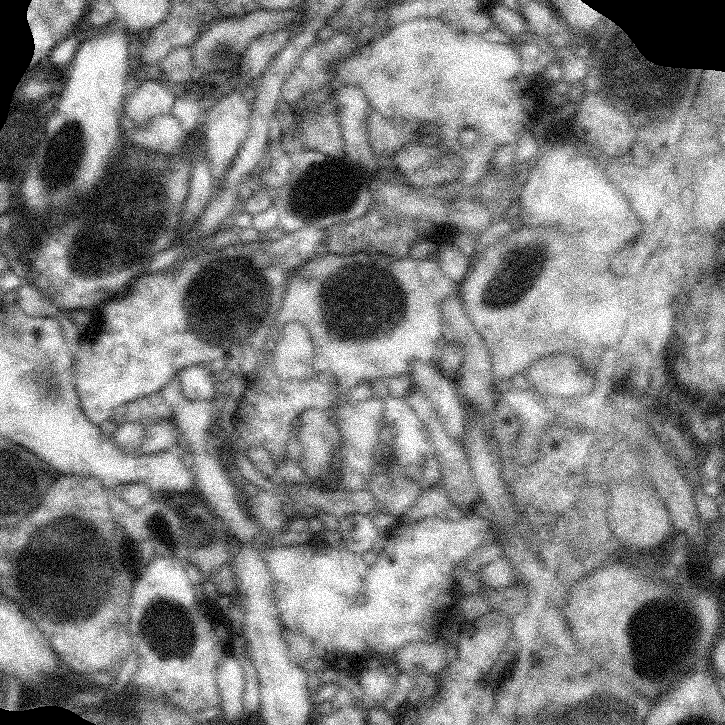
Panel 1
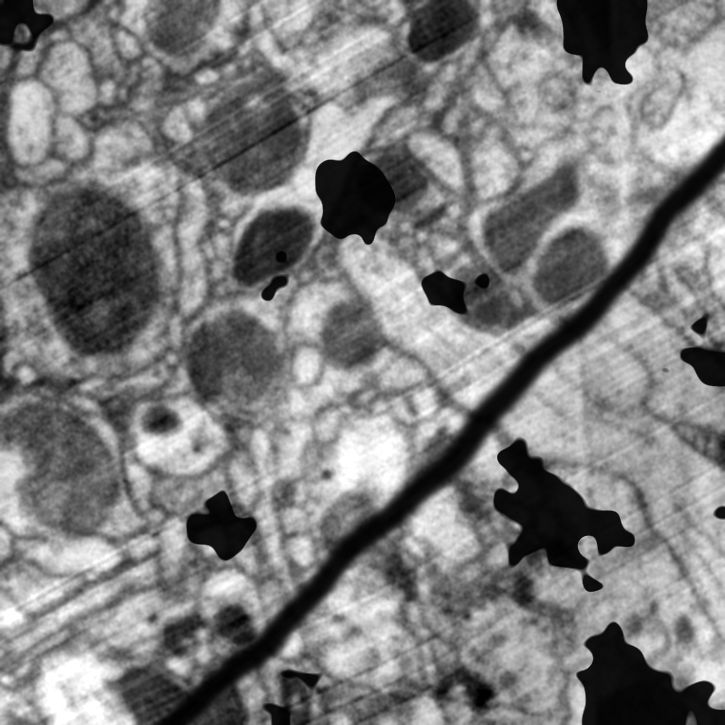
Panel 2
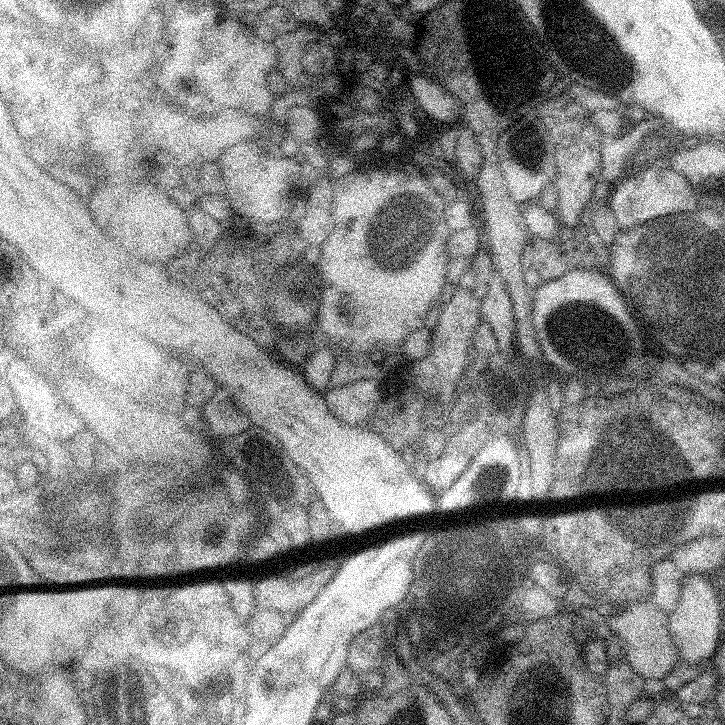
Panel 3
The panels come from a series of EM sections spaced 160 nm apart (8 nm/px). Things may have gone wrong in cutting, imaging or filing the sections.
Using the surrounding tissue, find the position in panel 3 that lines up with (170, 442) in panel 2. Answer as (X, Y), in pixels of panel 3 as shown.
(570, 311)

